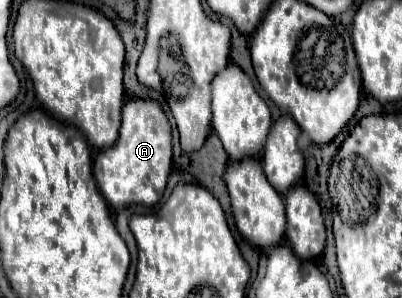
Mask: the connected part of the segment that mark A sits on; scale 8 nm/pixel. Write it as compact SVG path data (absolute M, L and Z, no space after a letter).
M132 99L122 109L120 137L114 147L94 159L94 177L108 207L142 203L156 205L166 189L172 169L172 131L162 107L152 99Z

